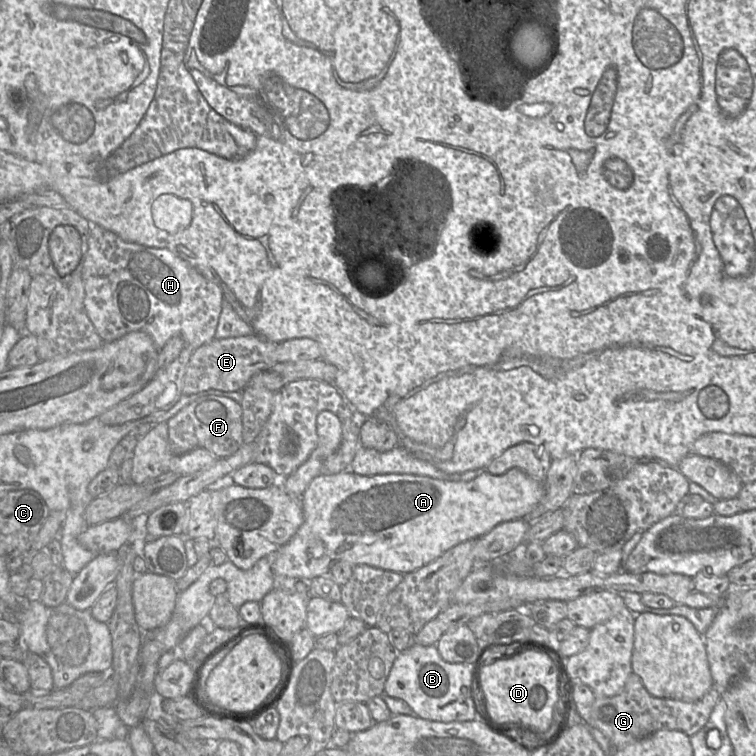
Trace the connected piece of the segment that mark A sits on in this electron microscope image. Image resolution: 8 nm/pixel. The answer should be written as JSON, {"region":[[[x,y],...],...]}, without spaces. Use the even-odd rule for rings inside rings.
{"region":[[[512,468],[509,471],[505,472],[503,475],[492,475],[486,470],[483,470],[478,477],[468,482],[448,481],[434,479],[429,476],[419,476],[411,474],[378,474],[374,476],[363,476],[355,474],[350,470],[333,475],[319,474],[309,483],[305,492],[301,496],[304,514],[304,521],[302,525],[299,527],[294,536],[275,554],[273,554],[271,568],[278,580],[301,579],[310,581],[311,579],[318,576],[330,575],[332,566],[340,561],[348,562],[353,566],[366,564],[375,568],[398,572],[404,575],[429,564],[430,562],[440,557],[447,550],[460,543],[477,539],[485,535],[494,527],[503,522],[525,519],[528,514],[534,509],[534,507],[539,503],[543,496],[543,492],[543,483],[532,479],[518,468]]]}

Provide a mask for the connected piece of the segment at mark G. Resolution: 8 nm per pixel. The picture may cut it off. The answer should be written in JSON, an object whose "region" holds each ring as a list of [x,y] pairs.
{"region":[[[631,673],[623,690],[612,697],[596,697],[589,711],[589,725],[600,730],[614,749],[620,749],[658,730],[679,730],[689,737],[700,731],[708,722],[712,710],[721,698],[721,691],[712,687],[697,701],[681,701],[652,696],[641,678]]]}

